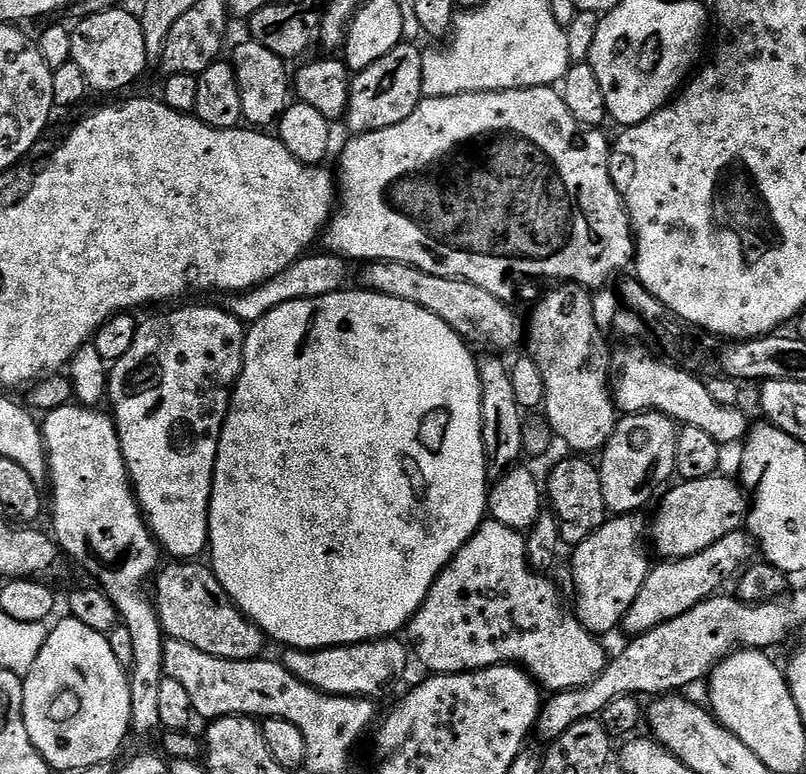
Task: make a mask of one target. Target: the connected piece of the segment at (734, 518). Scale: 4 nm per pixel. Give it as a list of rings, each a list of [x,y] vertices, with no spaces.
[[[723,474],[707,476],[701,480],[685,480],[677,483],[677,488],[669,487],[663,493],[664,501],[656,517],[650,520],[650,540],[656,543],[656,552],[660,558],[690,558],[706,550],[706,546],[714,546],[714,542],[745,527],[750,500],[747,495],[744,497],[745,489],[735,479],[732,480],[727,480]]]

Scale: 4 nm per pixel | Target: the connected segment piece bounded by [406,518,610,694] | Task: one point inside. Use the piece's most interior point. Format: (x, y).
(487, 607)

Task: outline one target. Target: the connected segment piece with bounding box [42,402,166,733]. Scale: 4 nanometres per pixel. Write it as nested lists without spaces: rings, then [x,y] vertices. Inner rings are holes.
[[[69,402],[43,417],[48,480],[52,484],[51,531],[61,553],[73,556],[92,572],[97,580],[93,581],[120,611],[123,628],[130,630],[134,645],[134,666],[128,678],[131,731],[152,732],[160,728],[158,697],[165,678],[162,654],[166,637],[144,583],[157,575],[162,549],[144,521],[127,471],[116,472],[120,447],[116,422],[107,411],[100,411],[104,410]]]

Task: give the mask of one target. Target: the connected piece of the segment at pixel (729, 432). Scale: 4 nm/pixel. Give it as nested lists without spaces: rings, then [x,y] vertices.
[[[620,346],[610,356],[612,400],[621,413],[660,412],[675,420],[677,425],[697,428],[710,434],[710,438],[722,446],[739,445],[747,437],[750,420],[740,413],[739,407],[727,408],[722,406],[722,402],[714,402],[707,383],[701,377],[682,370],[659,355],[651,356],[636,347],[640,346]]]

